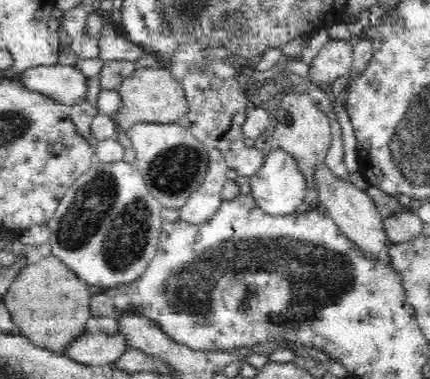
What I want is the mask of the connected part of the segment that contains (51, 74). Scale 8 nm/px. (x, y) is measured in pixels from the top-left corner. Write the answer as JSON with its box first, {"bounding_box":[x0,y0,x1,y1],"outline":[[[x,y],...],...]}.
{"bounding_box":[18,63,90,108],"outline":[[[57,63],[27,69],[18,76],[25,88],[42,93],[60,105],[70,108],[88,101],[90,78],[75,66]]]}

